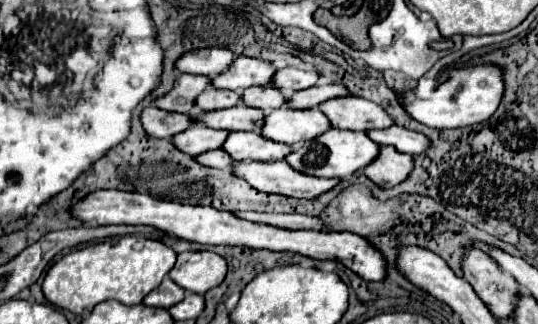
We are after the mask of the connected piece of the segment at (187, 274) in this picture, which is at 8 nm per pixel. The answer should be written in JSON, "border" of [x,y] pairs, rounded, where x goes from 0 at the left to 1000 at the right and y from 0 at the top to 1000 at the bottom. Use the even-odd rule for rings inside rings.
{"border":[[[344,775],[333,781],[314,855],[359,904],[381,910],[388,892],[414,873],[422,849],[422,806],[396,775]]]}

